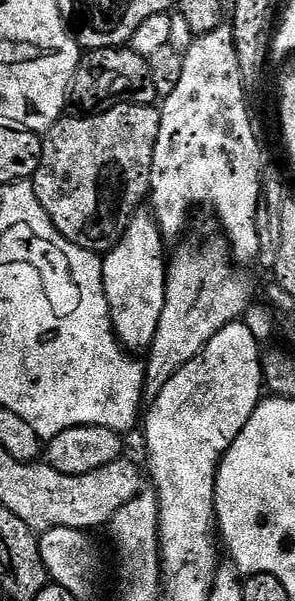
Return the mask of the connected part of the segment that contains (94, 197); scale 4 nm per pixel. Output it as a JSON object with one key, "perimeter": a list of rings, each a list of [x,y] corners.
{"perimeter":[[[118,106],[103,114],[75,117],[79,118],[64,116],[46,131],[43,155],[33,179],[35,195],[67,242],[106,256],[123,239],[131,219],[140,213],[142,206],[139,205],[148,201],[161,113],[155,106]]]}

